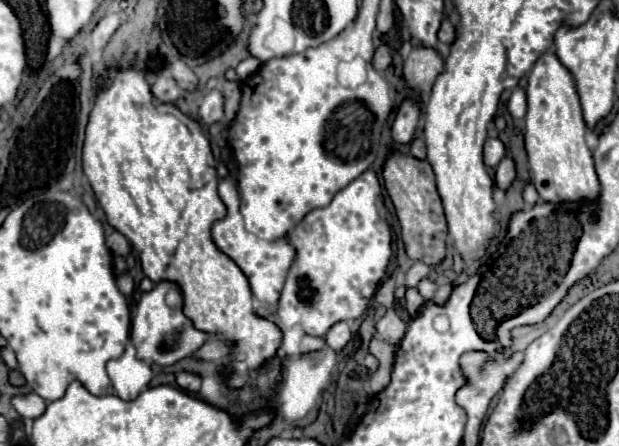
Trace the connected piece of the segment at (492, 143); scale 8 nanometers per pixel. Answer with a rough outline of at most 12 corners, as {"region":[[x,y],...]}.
{"region":[[498,138],[484,142],[484,164],[494,168],[504,158]]}

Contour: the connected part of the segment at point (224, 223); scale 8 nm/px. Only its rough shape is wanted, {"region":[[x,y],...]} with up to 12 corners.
{"region":[[232,180],[214,242],[246,274],[254,298],[276,304],[292,264],[288,240],[260,240],[242,221]]}

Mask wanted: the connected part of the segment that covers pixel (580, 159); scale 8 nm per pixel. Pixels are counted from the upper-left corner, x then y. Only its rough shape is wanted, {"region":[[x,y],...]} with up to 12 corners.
{"region":[[570,72],[528,76],[526,152],[542,202],[594,202],[600,180]]}

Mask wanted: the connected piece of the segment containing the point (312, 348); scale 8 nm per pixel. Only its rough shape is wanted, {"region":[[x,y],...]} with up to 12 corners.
{"region":[[304,336],[300,352],[310,354],[326,348],[324,338]]}

